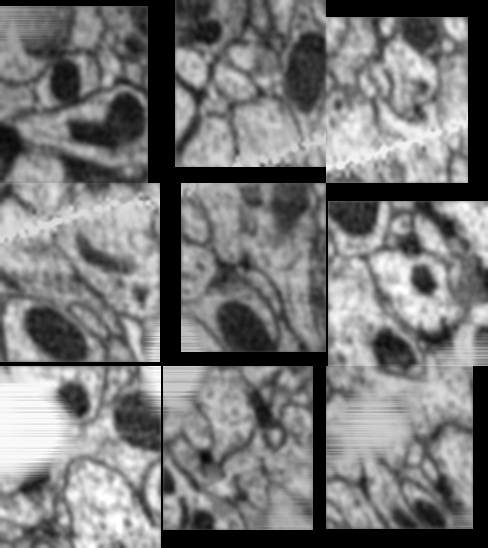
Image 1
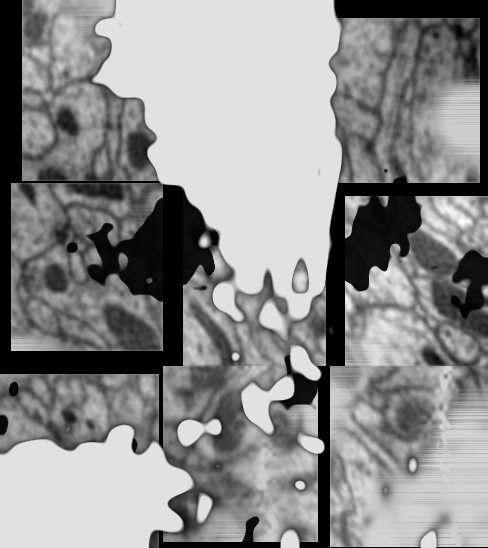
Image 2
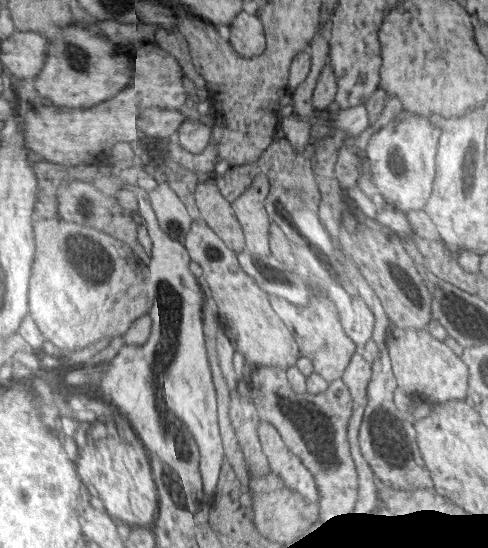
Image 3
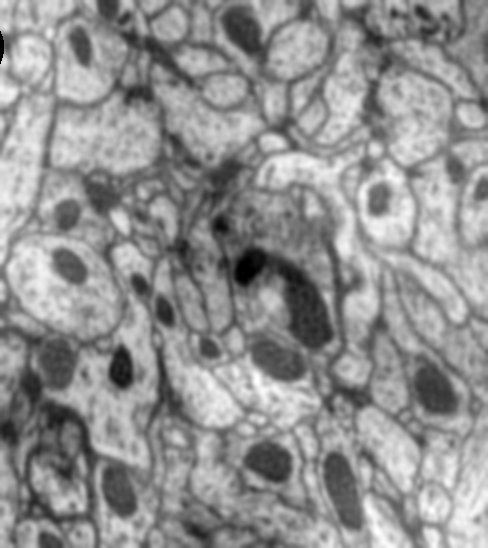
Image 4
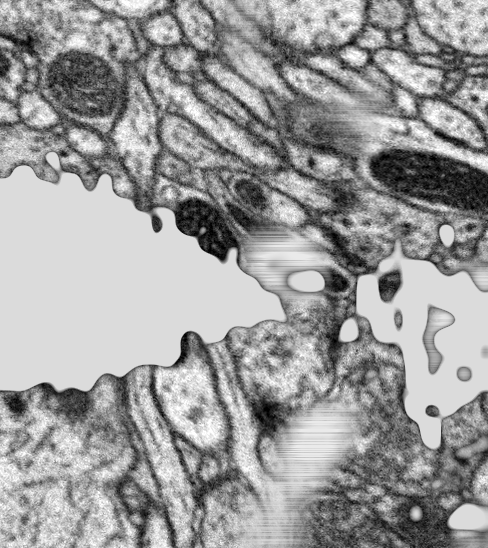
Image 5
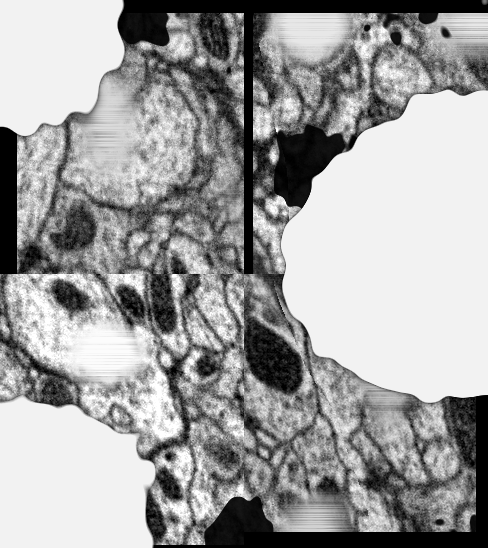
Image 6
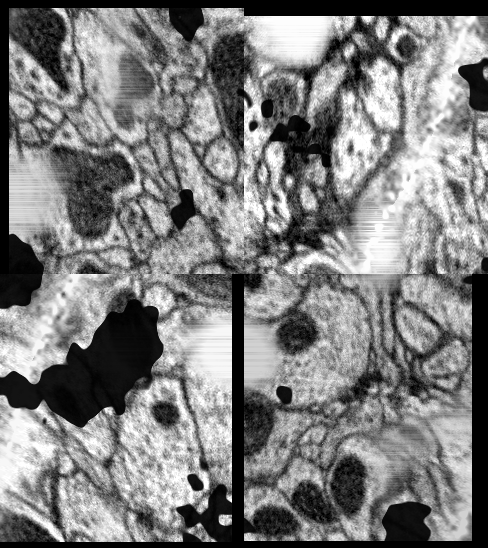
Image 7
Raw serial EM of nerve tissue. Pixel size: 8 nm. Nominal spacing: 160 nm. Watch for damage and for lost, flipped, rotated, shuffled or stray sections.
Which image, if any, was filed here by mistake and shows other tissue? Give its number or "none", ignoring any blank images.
5

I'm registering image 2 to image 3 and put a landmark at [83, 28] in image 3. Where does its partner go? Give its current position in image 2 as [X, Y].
[198, 460]

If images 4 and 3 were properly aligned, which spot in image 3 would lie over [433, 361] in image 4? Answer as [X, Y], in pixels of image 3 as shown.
[440, 287]

